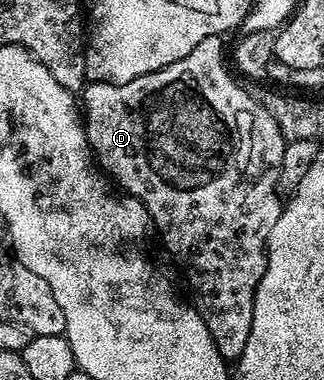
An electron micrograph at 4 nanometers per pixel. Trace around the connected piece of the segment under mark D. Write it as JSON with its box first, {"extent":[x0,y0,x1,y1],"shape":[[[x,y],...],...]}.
{"extent":[81,36,289,362],"shape":[[[223,36],[205,38],[205,42],[197,42],[195,49],[185,58],[181,58],[161,70],[145,74],[141,78],[133,78],[133,82],[125,82],[124,84],[88,83],[81,92],[81,112],[85,117],[87,143],[94,159],[95,156],[99,159],[97,161],[98,167],[126,195],[135,196],[143,203],[145,210],[151,216],[154,231],[156,228],[163,235],[164,246],[171,251],[172,258],[183,267],[187,274],[187,284],[191,287],[190,303],[205,322],[205,326],[209,326],[209,334],[213,334],[213,342],[220,354],[223,355],[224,360],[234,362],[245,350],[245,342],[249,342],[249,330],[253,326],[253,298],[267,265],[265,241],[267,235],[273,230],[273,226],[277,226],[277,218],[283,213],[279,192],[281,193],[283,162],[288,155],[289,144],[283,139],[281,130],[269,114],[269,110],[261,107],[254,95],[250,91],[246,92],[227,73],[227,68],[223,65],[223,42],[225,42]]]}

